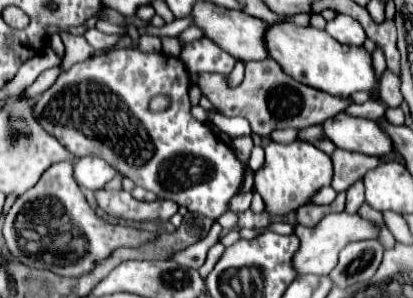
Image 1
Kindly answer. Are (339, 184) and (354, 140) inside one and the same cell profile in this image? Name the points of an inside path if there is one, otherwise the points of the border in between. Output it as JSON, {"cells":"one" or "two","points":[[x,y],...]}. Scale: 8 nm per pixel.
{"cells":"two","points":[[336,148],[345,149],[345,151],[362,153],[365,155],[370,155],[379,158]]}

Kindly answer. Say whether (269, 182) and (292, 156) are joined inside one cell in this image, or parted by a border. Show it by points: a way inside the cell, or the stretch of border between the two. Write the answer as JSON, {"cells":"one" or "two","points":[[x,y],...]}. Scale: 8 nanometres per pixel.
{"cells":"one","points":[[286,175]]}

